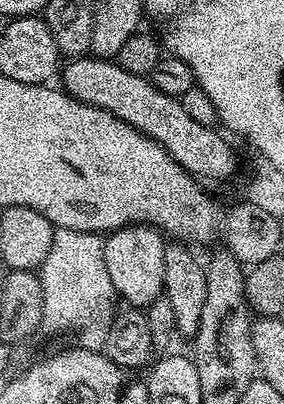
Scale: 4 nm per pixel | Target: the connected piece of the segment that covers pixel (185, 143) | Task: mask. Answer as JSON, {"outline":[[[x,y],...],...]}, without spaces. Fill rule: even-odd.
{"outline":[[[87,55],[70,59],[62,69],[62,78],[62,87],[69,95],[85,104],[107,109],[132,128],[153,138],[195,178],[225,180],[236,172],[237,156],[221,136],[223,134],[216,127],[202,126],[195,118],[190,118],[178,97],[156,90],[148,77],[127,72],[115,60]]]}

